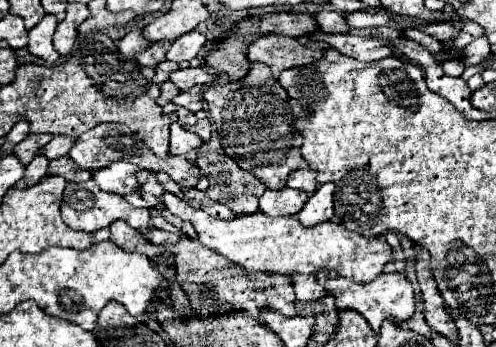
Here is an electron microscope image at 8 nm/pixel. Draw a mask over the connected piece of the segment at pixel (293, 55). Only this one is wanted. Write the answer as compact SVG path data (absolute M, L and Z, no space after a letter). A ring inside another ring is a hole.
M267 34L267 36L259 36L253 44L249 44L247 58L251 62L257 60L267 64L273 76L277 78L279 72L285 68L295 68L319 60L321 52L301 46L297 38L283 36L283 34Z

